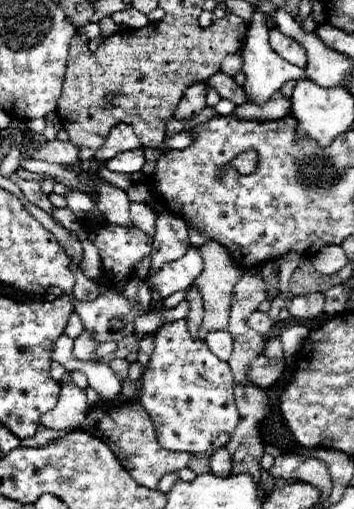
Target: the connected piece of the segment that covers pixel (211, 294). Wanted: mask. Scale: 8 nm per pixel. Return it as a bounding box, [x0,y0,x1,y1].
[193,242,243,340]

